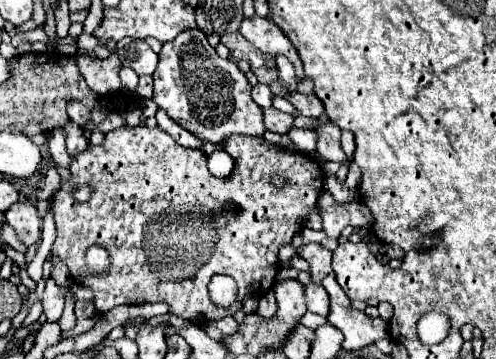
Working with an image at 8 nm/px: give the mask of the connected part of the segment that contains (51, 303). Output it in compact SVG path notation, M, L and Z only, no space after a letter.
M49 278L45 292L41 296L41 302L43 302L43 312L47 316L47 322L57 322L63 314L65 290L61 286L57 286L57 282L53 278Z

